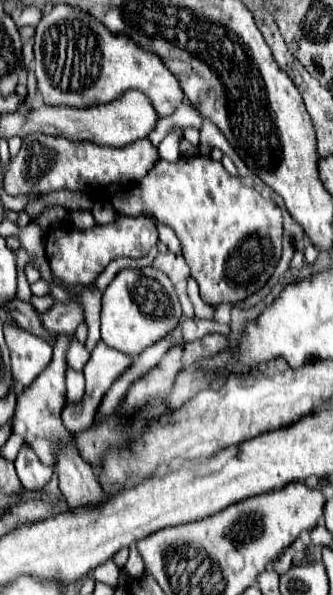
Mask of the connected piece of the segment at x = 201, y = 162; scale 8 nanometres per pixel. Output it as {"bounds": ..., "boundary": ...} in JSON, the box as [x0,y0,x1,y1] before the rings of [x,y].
{"bounds":[111,156,283,306],"boundary":[[[181,156],[177,162],[159,158],[159,162],[149,170],[135,190],[115,194],[111,204],[117,214],[125,216],[141,216],[143,210],[149,210],[159,222],[173,228],[181,240],[183,258],[191,266],[191,276],[199,284],[201,298],[211,306],[219,306],[223,302],[237,304],[261,290],[281,258],[283,218],[277,204],[273,200],[265,200],[255,188],[243,184],[241,178],[229,176],[223,164],[211,160],[209,156]]]}

